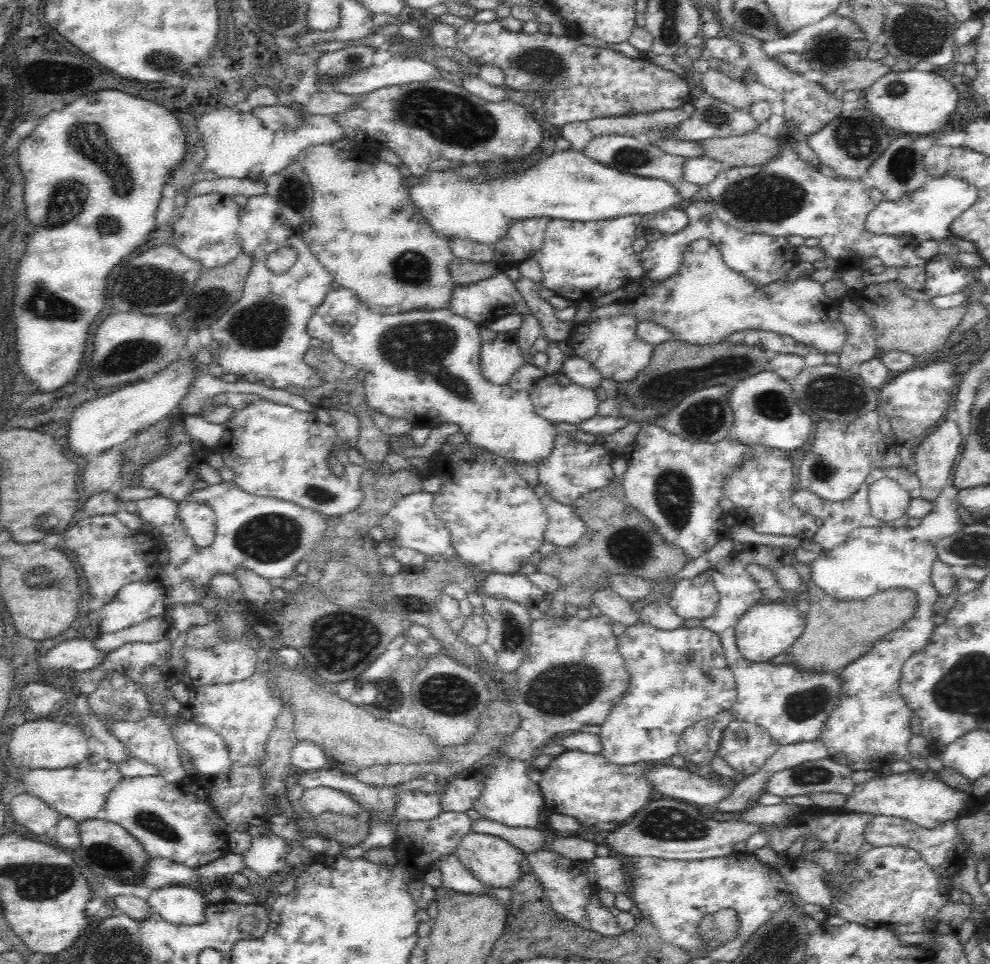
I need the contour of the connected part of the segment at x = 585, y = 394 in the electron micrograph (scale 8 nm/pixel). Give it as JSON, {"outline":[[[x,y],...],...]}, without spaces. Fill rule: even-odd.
{"outline":[[[560,372],[546,375],[528,391],[528,396],[536,410],[536,414],[552,425],[560,422],[576,425],[597,416],[599,402],[596,392],[572,383],[563,377]]]}

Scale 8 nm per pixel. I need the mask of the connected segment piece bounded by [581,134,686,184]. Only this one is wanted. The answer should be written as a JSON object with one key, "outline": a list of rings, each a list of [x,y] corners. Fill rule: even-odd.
{"outline":[[[604,135],[593,138],[582,150],[581,153],[602,166],[607,166],[622,172],[630,173],[642,178],[657,178],[670,183],[681,182],[682,167],[686,158],[681,156],[670,156],[658,150],[652,143],[646,142],[644,138],[628,137],[620,135]]]}

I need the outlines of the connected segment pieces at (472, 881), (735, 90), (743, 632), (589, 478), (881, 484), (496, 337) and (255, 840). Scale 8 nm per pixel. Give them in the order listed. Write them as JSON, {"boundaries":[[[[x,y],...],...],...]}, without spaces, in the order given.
{"boundaries":[[[[455,854],[446,861],[437,863],[436,866],[442,870],[442,885],[444,889],[449,889],[461,894],[484,894],[490,887],[482,885],[473,875],[468,871],[468,868],[458,863]]],[[[709,69],[702,74],[700,84],[703,85],[704,93],[737,107],[749,108],[749,104],[753,101],[745,83],[738,78],[731,80],[716,69]]],[[[762,601],[753,604],[735,626],[736,644],[740,653],[757,666],[782,654],[802,634],[805,624],[796,601]]],[[[559,433],[554,440],[554,453],[538,468],[540,487],[543,488],[556,502],[571,506],[580,496],[602,490],[612,482],[612,463],[615,454],[608,452],[600,443],[577,442],[566,434]]],[[[882,478],[870,486],[869,505],[872,515],[886,523],[905,514],[911,496],[897,482]]],[[[482,328],[480,335],[479,371],[490,385],[505,385],[523,356],[516,341],[508,340],[508,331],[498,334],[490,328]]],[[[252,827],[248,833],[252,835],[252,846],[243,856],[244,865],[250,868],[260,881],[266,881],[284,866],[286,840],[274,835],[268,828]]]]}

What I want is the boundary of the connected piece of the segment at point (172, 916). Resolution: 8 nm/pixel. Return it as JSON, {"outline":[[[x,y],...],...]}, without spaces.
{"outline":[[[162,886],[152,891],[146,900],[150,913],[159,914],[172,924],[200,922],[206,901],[194,886]]]}

